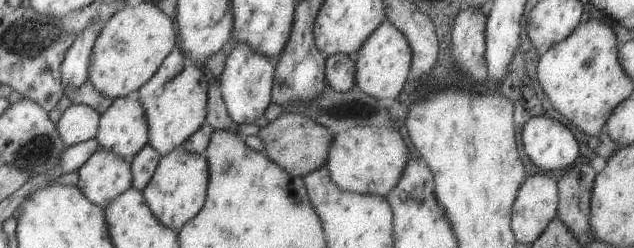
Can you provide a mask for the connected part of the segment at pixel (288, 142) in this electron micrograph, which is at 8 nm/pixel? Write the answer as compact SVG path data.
M279 110L277 117L261 127L256 136L263 142L262 152L270 161L279 165L287 174L302 179L307 173L325 165L334 134L305 115Z

